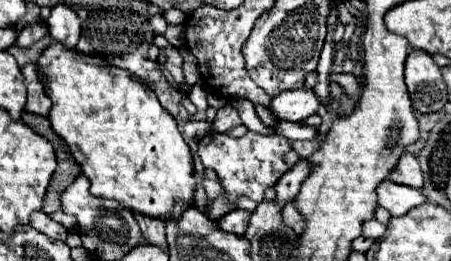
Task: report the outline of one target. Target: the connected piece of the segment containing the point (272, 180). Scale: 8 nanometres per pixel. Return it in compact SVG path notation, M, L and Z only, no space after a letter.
M212 132L208 138L204 136L198 142L198 156L206 168L212 168L218 174L218 180L224 188L224 196L208 199L207 216L210 220L218 220L228 214L230 210L236 209L236 202L240 196L262 202L264 190L274 186L278 182L278 178L282 174L286 174L286 170L290 170L290 166L294 166L294 162L300 160L300 156L292 148L290 140L278 132L274 132L272 136L248 132L242 138L230 138L228 134Z

